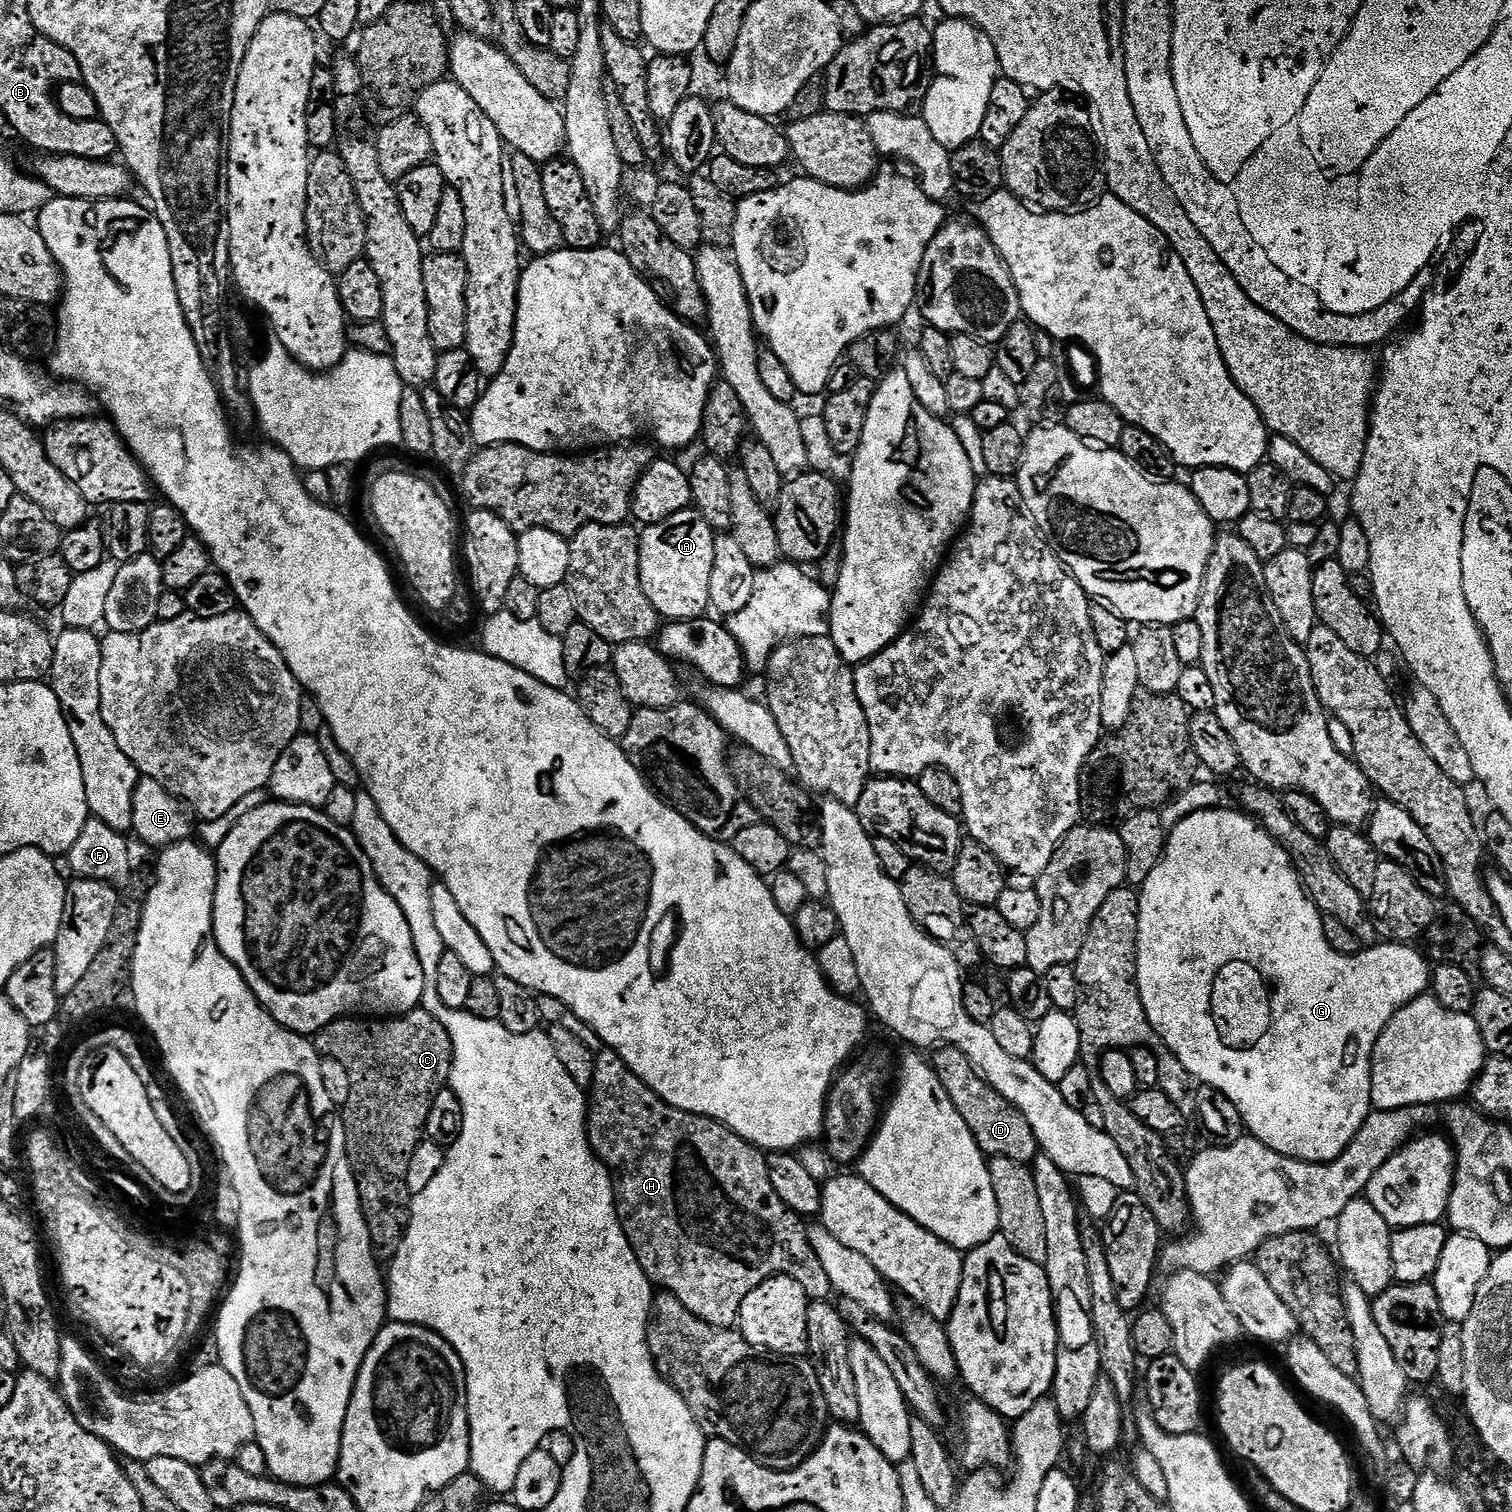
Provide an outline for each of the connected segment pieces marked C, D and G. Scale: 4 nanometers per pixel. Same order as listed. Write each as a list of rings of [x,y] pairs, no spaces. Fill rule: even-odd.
[[[421,1006],[412,1012],[391,1018],[341,1018],[335,1020],[333,1024],[328,1024],[320,1032],[315,1033],[314,1043],[321,1057],[342,1062],[342,1066],[346,1066],[346,1074],[350,1074],[350,1098],[342,1108],[344,1132],[348,1135],[348,1155],[352,1161],[352,1171],[356,1173],[356,1185],[360,1187],[360,1207],[370,1230],[372,1247],[377,1257],[391,1258],[400,1249],[400,1243],[404,1241],[404,1234],[408,1230],[408,1219],[412,1216],[413,1195],[407,1188],[407,1167],[410,1166],[410,1160],[414,1156],[417,1146],[425,1139],[434,1098],[438,1098],[438,1094],[443,1088],[449,1087],[452,1078],[452,1039],[446,1026],[442,1026],[442,1022],[438,1022],[438,1018],[434,1018],[434,1014],[430,1014]]]
[[[940,1046],[931,1053],[930,1063],[946,1094],[950,1094],[950,1102],[954,1102],[954,1106],[960,1104],[958,1114],[962,1114],[962,1118],[968,1116],[966,1126],[970,1126],[985,1157],[1001,1156],[1019,1164],[1031,1165],[1032,1159],[1038,1155],[1038,1145],[1034,1130],[1030,1130],[1030,1122],[1026,1122],[1020,1111],[1009,1100],[1002,1098],[998,1090],[989,1086],[983,1076],[972,1067],[970,1058],[966,1058],[962,1050]]]
[[[1224,807],[1195,812],[1190,814],[1190,818],[1174,825],[1167,833],[1163,858],[1139,889],[1136,982],[1141,992],[1142,1006],[1157,1037],[1174,1053],[1178,1062],[1186,1066],[1193,1081],[1230,1098],[1230,1102],[1238,1106],[1238,1114],[1242,1114],[1245,1129],[1256,1139],[1270,1146],[1270,1150],[1295,1160],[1308,1160],[1312,1164],[1335,1160],[1363,1126],[1372,1108],[1374,1046],[1392,1015],[1429,991],[1430,964],[1419,947],[1416,949],[1412,944],[1395,942],[1377,942],[1355,956],[1340,955],[1326,938],[1325,917],[1317,908],[1315,900],[1308,895],[1296,872],[1296,865],[1284,847],[1277,844],[1276,839],[1260,827],[1251,815]]]

